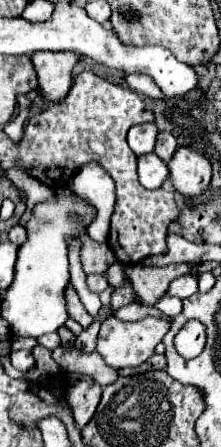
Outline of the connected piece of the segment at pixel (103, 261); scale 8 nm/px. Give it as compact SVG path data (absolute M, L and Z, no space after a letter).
M87 233L81 234L79 240L83 242L80 254L85 274L103 274L115 262L115 254L107 244L91 240Z

